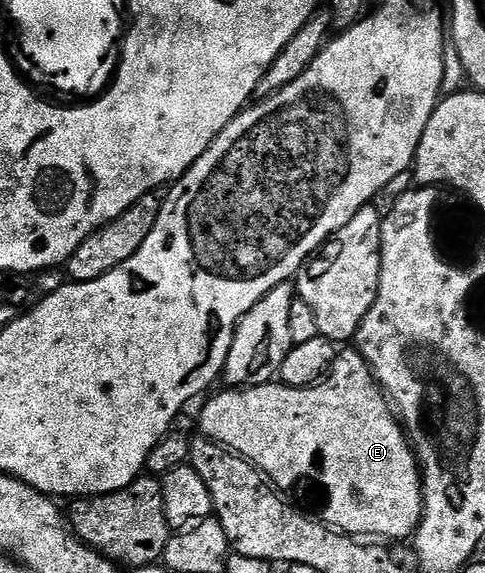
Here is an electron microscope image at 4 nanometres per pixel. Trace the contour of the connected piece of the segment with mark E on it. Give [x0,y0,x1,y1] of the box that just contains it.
[201,346,422,542]

